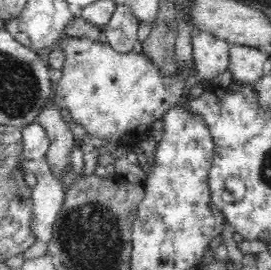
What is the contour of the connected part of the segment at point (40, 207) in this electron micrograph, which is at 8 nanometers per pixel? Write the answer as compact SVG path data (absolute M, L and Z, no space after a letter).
M43 159L27 160L19 163L17 168L23 175L32 173L37 184L31 193L31 234L35 241L48 242L56 225L57 213L61 211L65 187L62 177L52 172Z

